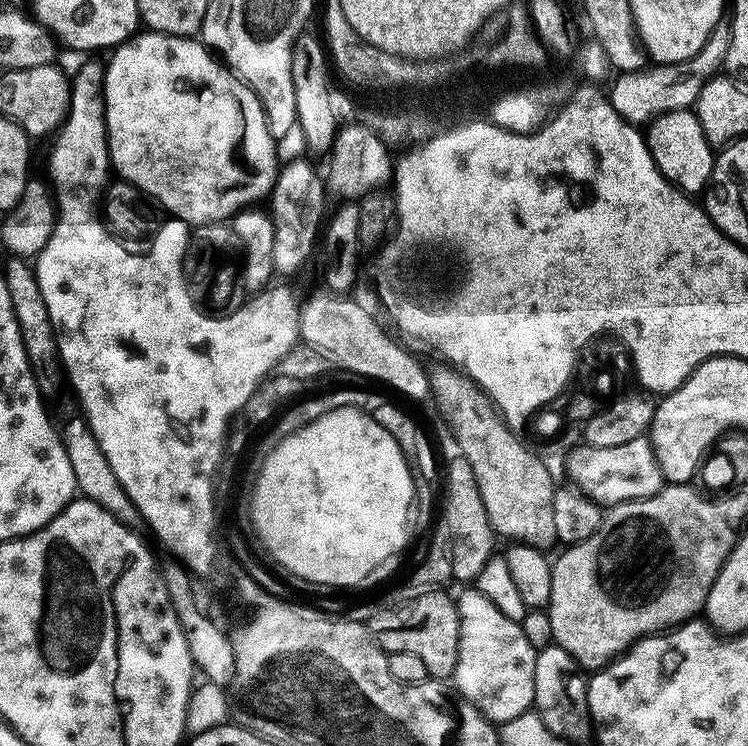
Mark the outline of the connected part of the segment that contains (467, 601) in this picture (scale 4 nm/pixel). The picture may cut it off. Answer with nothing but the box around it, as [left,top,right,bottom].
[451,588,537,722]

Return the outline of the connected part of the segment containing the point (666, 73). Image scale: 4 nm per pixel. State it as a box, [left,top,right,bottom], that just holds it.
[610,18,732,126]

